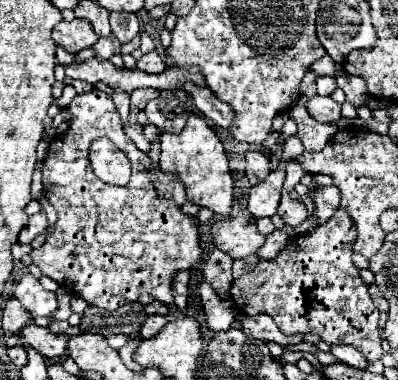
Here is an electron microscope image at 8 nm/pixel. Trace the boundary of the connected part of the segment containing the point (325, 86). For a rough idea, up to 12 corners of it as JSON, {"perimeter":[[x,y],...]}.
{"perimeter":[[333,77],[317,79],[317,95],[331,95],[337,89]]}

